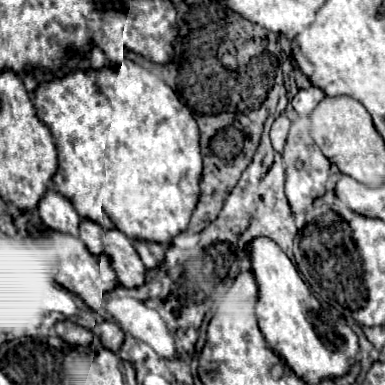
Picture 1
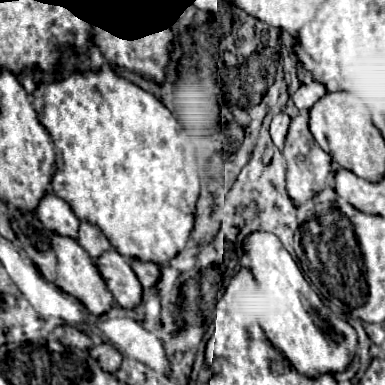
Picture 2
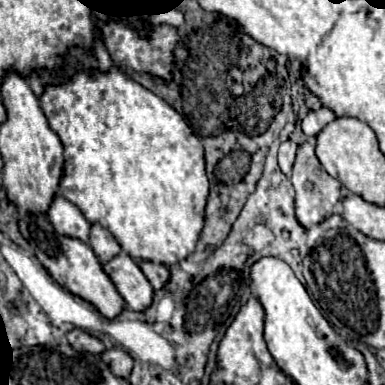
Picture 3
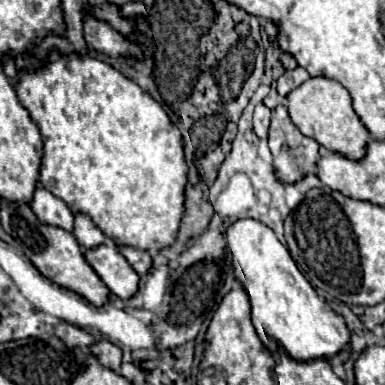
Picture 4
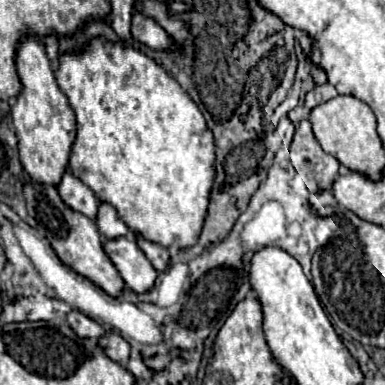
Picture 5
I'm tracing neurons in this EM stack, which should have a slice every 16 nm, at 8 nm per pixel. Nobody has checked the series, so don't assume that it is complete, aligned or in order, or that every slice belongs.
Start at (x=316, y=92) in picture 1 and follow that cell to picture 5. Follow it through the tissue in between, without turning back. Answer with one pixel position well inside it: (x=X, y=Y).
(x=320, y=95)

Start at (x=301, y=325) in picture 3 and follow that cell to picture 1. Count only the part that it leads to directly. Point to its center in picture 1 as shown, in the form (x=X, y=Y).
(x=319, y=346)

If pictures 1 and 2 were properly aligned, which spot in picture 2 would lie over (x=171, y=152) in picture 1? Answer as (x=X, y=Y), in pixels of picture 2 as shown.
(x=169, y=174)

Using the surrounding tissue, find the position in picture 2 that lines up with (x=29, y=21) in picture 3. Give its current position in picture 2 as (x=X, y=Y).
(x=21, y=16)

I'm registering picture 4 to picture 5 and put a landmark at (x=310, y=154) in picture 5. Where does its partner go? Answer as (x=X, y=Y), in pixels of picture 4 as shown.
(x=289, y=139)

